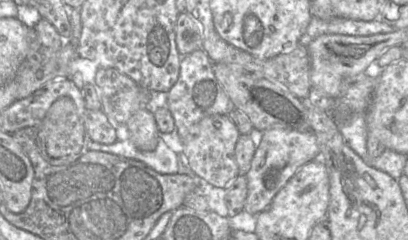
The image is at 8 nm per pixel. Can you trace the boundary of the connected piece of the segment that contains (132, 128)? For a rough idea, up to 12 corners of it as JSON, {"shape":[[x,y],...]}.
{"shape":[[147,108],[125,125],[139,150],[155,150],[160,131]]}

